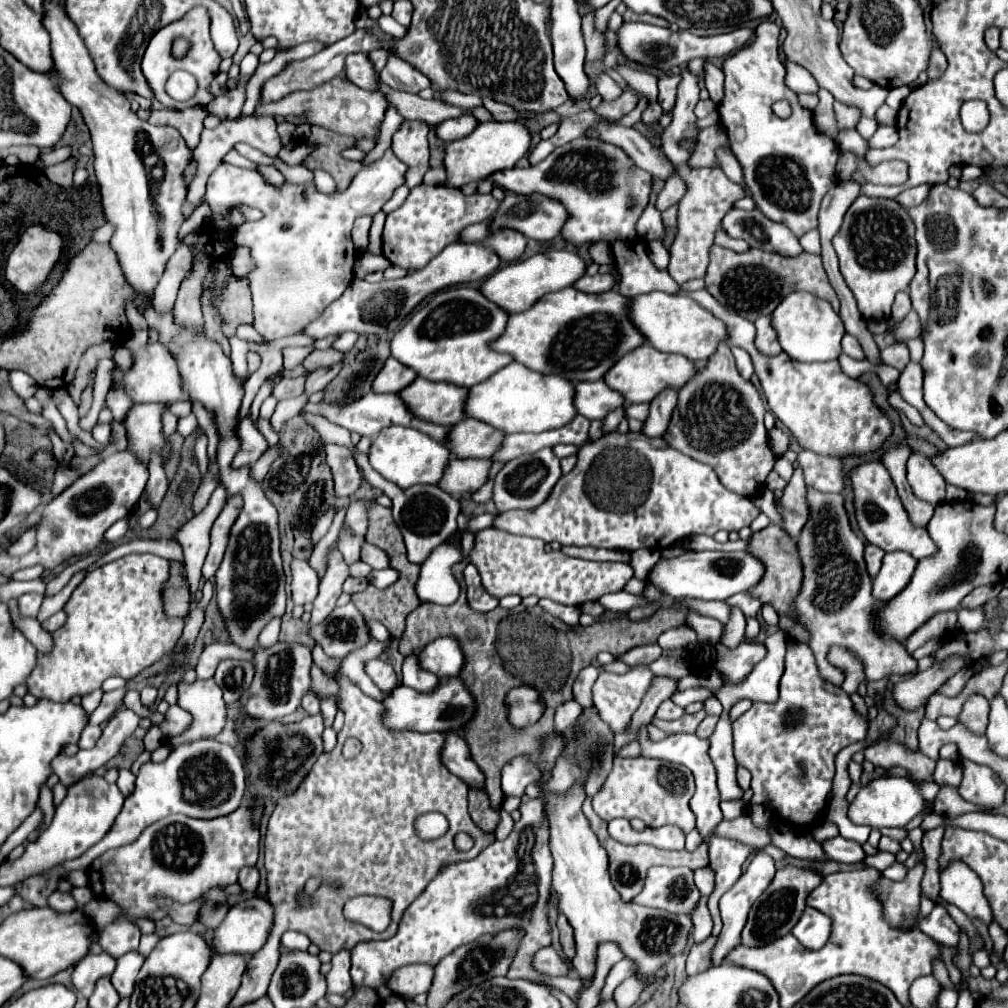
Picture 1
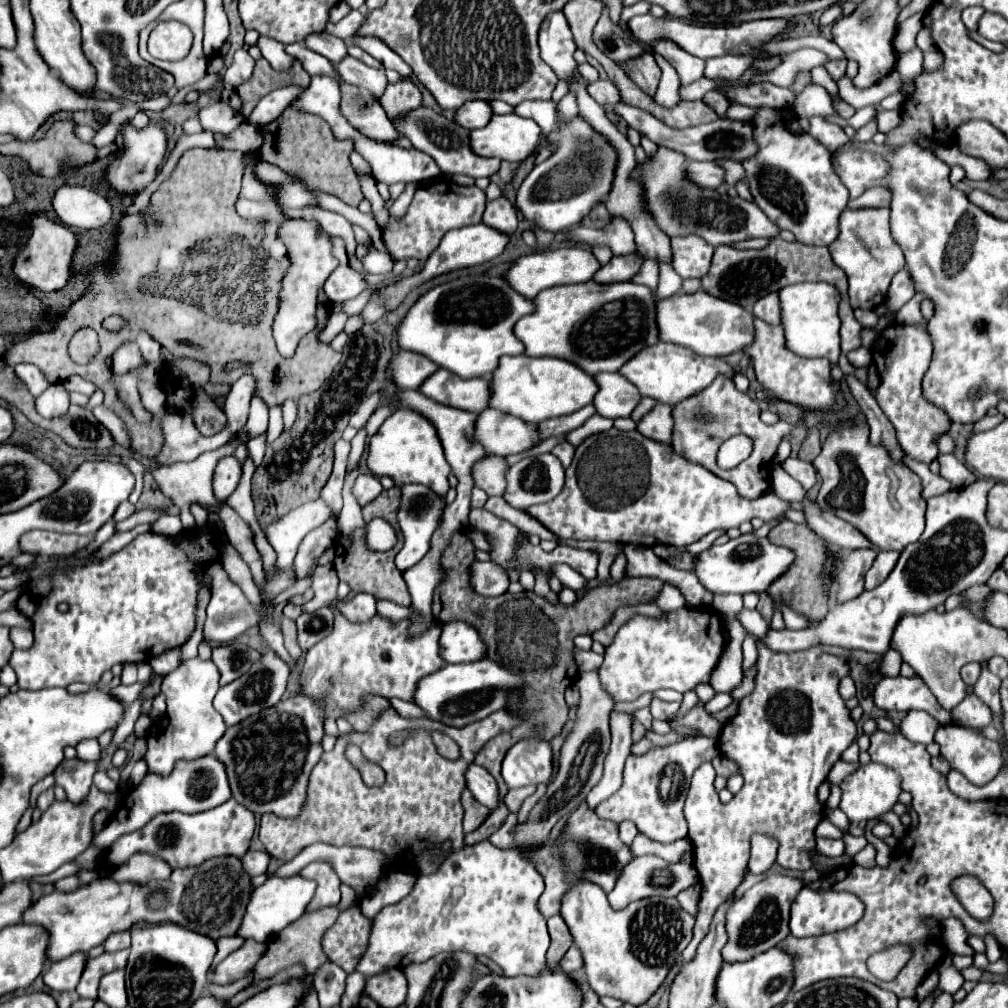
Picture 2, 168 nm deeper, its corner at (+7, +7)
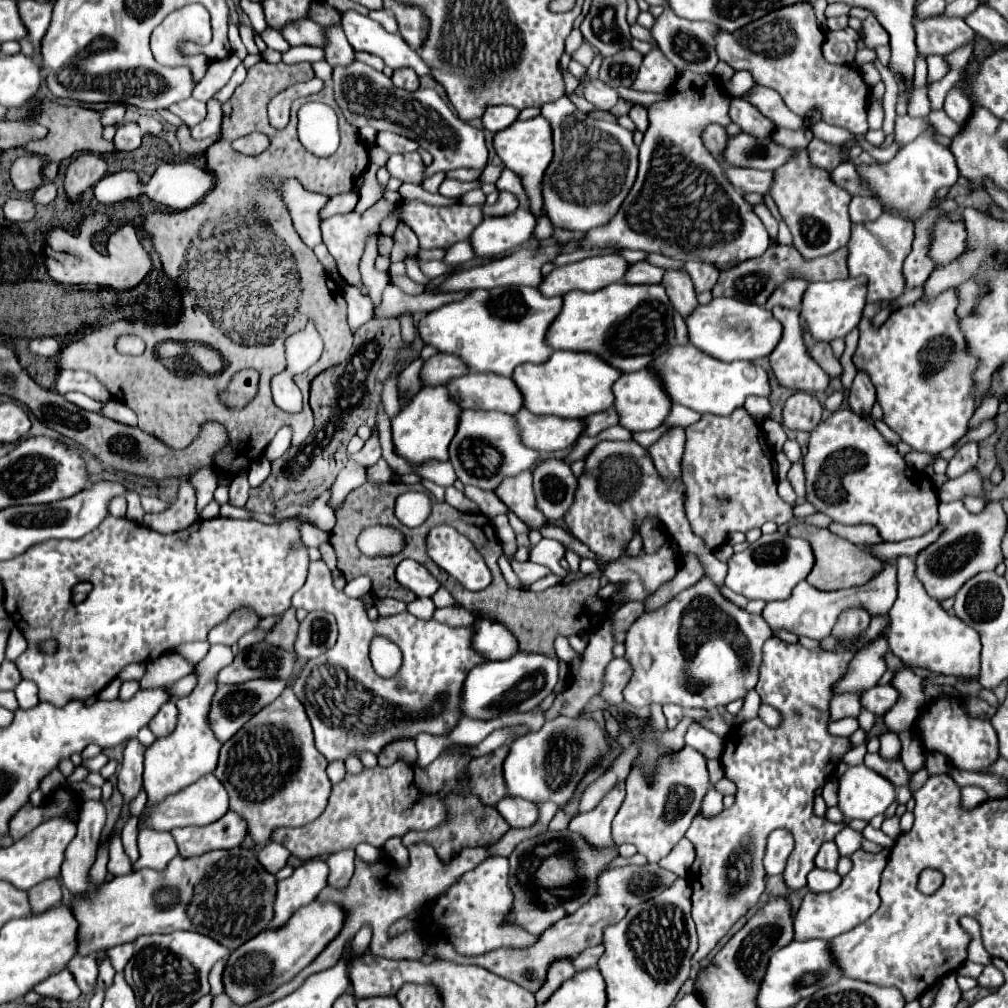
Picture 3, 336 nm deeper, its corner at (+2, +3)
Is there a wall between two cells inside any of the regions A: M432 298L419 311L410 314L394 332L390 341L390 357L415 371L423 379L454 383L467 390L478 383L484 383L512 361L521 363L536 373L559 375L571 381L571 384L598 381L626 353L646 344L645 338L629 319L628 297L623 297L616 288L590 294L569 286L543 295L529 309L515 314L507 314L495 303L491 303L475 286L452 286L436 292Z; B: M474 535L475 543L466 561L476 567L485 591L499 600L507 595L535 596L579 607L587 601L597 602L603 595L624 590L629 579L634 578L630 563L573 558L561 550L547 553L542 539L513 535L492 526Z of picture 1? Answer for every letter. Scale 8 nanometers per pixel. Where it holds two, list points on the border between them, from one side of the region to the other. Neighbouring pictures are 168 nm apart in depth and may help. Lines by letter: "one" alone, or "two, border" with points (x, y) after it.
A: two, border (509, 314), (502, 332), (489, 343), (489, 346), (495, 351), (507, 354), (512, 360)
B: one

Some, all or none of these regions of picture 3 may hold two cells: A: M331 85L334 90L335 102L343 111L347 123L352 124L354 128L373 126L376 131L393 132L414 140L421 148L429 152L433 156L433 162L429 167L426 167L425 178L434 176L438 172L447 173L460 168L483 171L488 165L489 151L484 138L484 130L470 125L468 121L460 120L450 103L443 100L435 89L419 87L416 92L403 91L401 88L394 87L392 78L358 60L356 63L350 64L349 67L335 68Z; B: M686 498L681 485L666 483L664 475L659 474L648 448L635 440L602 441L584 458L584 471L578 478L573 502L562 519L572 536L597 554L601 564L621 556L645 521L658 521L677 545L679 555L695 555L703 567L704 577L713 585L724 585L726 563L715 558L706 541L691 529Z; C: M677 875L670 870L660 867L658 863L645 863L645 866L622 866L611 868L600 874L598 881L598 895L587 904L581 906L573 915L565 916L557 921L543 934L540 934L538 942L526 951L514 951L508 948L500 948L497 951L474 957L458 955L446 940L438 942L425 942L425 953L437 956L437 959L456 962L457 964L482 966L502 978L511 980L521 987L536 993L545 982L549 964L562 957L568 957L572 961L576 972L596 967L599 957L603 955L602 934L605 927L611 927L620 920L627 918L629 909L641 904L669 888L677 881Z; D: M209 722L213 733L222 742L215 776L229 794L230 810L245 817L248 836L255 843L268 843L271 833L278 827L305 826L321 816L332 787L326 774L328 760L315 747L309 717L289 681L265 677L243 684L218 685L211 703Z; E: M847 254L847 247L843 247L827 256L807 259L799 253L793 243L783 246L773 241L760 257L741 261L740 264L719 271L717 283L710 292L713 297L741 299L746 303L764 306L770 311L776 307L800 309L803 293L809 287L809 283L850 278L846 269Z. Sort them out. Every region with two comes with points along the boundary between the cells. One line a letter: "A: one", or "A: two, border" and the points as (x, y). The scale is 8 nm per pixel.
A: one
B: one
C: two, border (601, 945), (587, 947), (571, 960)
D: two, border (290, 685), (256, 713), (222, 743)
E: two, border (808, 283), (802, 278), (789, 278), (766, 299), (764, 305)

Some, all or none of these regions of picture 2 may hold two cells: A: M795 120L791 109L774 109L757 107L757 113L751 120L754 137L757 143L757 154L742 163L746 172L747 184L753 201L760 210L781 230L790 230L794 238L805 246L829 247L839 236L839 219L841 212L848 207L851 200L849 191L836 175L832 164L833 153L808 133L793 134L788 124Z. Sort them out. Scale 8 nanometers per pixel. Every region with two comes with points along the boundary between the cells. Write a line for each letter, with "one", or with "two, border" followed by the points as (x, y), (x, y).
A: one

